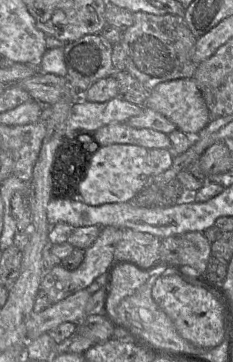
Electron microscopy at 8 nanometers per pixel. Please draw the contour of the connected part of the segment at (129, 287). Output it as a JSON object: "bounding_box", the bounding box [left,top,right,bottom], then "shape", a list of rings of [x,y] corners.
{"bounding_box":[105,263,166,325],"shape":[[[123,263],[118,265],[111,274],[110,280],[106,284],[107,298],[105,311],[110,322],[117,325],[116,307],[121,300],[132,295],[150,276],[162,275],[166,268],[161,267],[151,271],[143,271],[135,264]]]}

